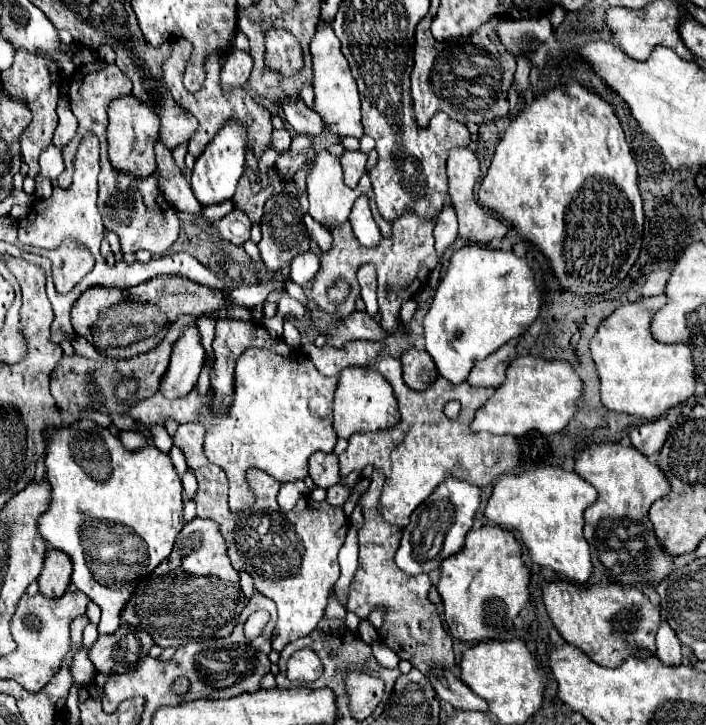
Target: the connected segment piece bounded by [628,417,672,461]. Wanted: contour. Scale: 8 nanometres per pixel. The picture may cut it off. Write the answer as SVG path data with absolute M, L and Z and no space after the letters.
M660 417L656 421L650 421L650 423L642 423L638 427L632 427L630 429L630 441L632 445L642 453L646 455L650 461L656 459L658 455L658 449L662 447L662 441L666 441L666 433L670 431L670 423L668 419Z

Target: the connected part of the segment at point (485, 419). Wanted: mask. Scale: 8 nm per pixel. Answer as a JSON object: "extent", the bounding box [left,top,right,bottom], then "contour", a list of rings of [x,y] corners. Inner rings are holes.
{"extent":[470,355,582,437],"contour":[[[518,355],[508,365],[504,383],[496,387],[496,393],[476,411],[470,429],[512,437],[524,437],[528,431],[538,431],[544,435],[558,433],[572,419],[580,391],[582,381],[566,361]]]}

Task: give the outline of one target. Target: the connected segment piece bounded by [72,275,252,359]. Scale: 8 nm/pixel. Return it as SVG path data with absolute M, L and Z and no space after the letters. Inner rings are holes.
M158 275L134 289L88 289L74 303L72 325L78 335L96 347L98 353L114 359L130 359L150 351L162 341L158 327L164 323L158 321L158 313L160 319L166 319L168 323L174 323L184 313L194 317L216 315L218 319L252 321L252 311L230 301L220 289L210 289L180 275Z

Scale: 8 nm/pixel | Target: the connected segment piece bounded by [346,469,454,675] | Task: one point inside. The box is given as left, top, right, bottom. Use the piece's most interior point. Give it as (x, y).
(412, 628)

